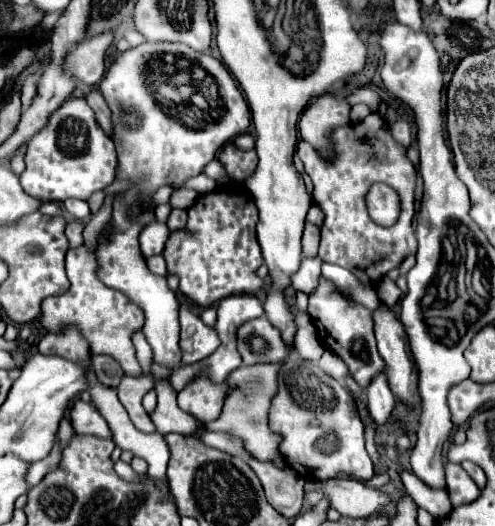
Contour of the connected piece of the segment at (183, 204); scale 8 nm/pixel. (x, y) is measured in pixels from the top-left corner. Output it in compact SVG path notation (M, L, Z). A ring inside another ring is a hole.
M176 190L174 194L172 194L172 198L170 198L170 206L172 208L190 208L196 200L198 200L198 192L194 192L194 190Z

